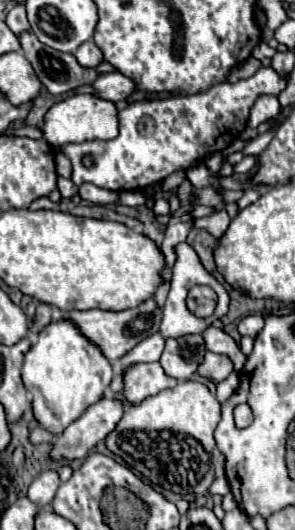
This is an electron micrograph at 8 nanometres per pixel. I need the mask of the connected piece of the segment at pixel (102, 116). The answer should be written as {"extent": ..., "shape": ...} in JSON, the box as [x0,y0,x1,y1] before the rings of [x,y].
{"extent":[42,95,118,149],"shape":[[[74,95],[60,103],[54,103],[46,111],[42,135],[54,149],[60,149],[66,143],[84,143],[90,139],[114,139],[118,135],[118,111],[112,101],[104,101],[94,95]]]}

